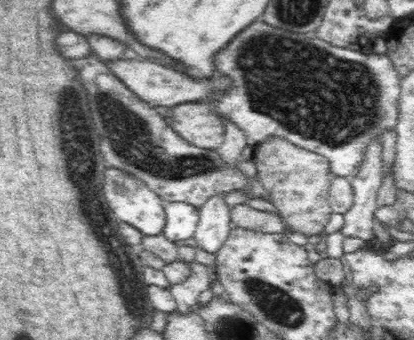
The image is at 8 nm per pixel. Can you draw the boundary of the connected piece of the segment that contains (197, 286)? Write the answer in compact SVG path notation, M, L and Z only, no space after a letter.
M195 261L186 264L189 266L190 276L185 281L168 287L175 297L176 310L181 314L188 314L200 308L202 296L210 290L208 267Z

